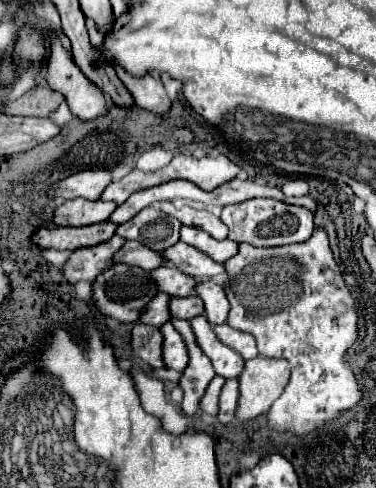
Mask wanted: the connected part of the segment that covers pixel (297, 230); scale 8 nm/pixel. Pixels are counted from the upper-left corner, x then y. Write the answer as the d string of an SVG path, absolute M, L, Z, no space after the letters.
M248 199L244 203L226 205L220 219L228 225L228 239L236 243L250 243L254 247L276 247L288 243L302 243L314 231L314 215L298 205L286 205L274 199Z

